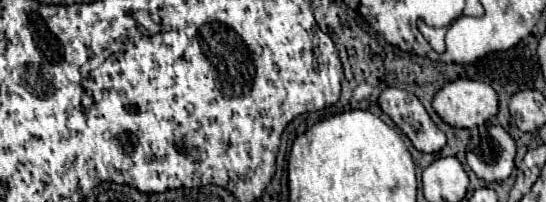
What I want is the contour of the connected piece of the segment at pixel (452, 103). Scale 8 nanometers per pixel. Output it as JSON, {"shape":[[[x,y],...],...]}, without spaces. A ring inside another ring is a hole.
{"shape":[[[454,80],[434,96],[432,108],[454,128],[474,128],[498,112],[498,96],[484,82]]]}

